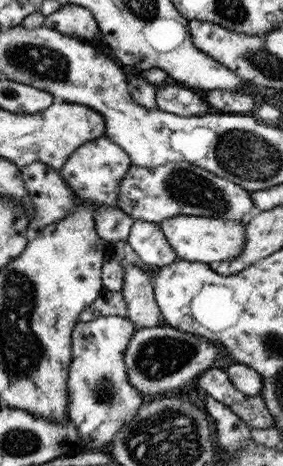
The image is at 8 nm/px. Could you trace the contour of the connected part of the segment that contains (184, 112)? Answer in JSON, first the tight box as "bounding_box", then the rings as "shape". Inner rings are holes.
{"bounding_box":[155,85,213,116],"shape":[[[176,85],[155,87],[156,108],[176,116],[204,116],[213,112],[204,101],[202,92],[177,87]]]}

